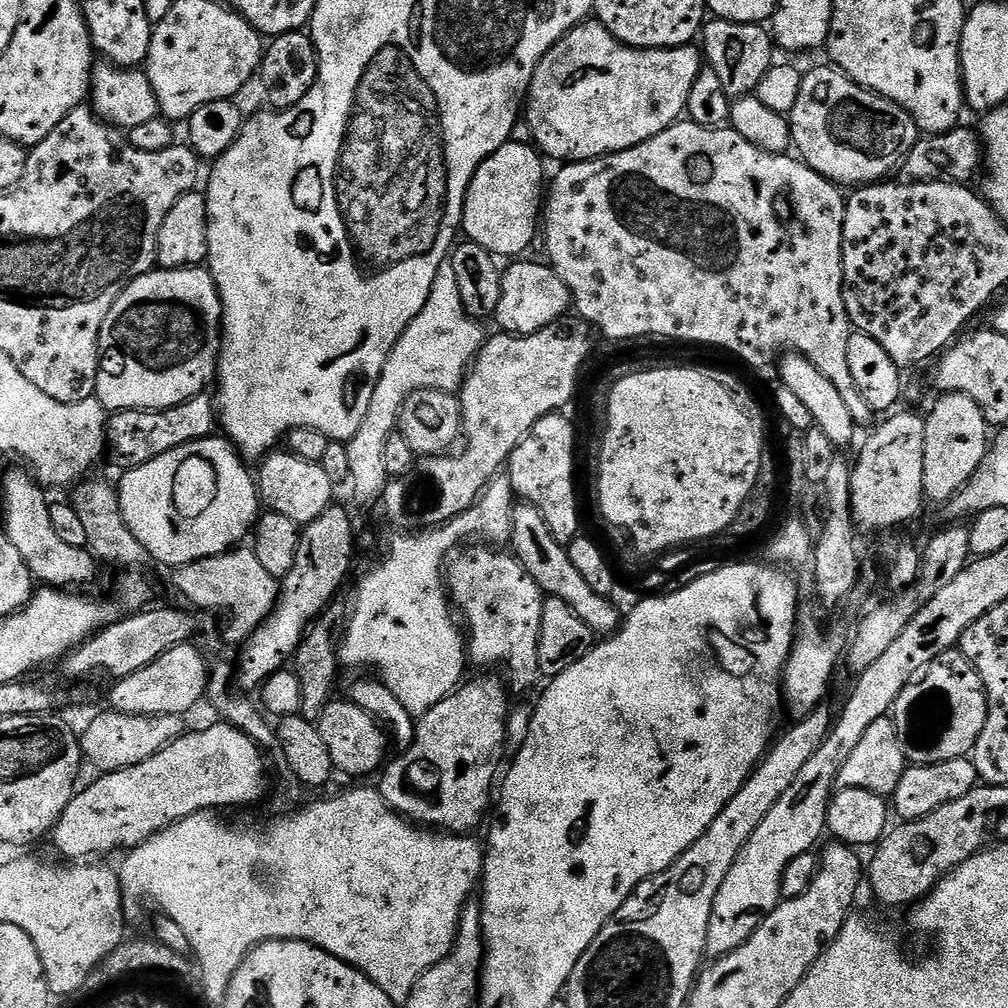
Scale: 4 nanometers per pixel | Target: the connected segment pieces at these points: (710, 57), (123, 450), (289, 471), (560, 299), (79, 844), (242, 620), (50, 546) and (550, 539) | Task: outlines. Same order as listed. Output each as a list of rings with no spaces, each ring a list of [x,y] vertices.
[[[712,18],[702,29],[703,40],[703,55],[714,70],[714,74],[718,74],[722,90],[726,90],[730,98],[753,95],[766,70],[773,66],[774,40],[769,29],[759,24],[739,24],[733,20]]]
[[[201,394],[173,408],[131,408],[125,412],[111,413],[106,429],[106,448],[111,455],[112,452],[116,455],[118,463],[128,468],[137,468],[158,458],[158,454],[166,454],[183,444],[207,440],[217,428],[218,409],[213,397]]]
[[[273,450],[264,457],[259,468],[258,491],[263,507],[270,512],[286,514],[290,522],[301,526],[314,522],[314,518],[333,503],[332,480],[324,464],[306,462],[287,450]]]
[[[520,258],[503,269],[502,296],[498,298],[498,310],[494,317],[500,323],[499,331],[513,336],[529,336],[551,324],[559,324],[572,308],[572,295],[547,263],[535,264],[529,258]]]
[[[225,722],[215,723],[201,732],[185,731],[183,736],[158,750],[158,754],[146,758],[146,762],[97,775],[97,780],[89,788],[81,787],[50,833],[50,840],[56,843],[57,850],[64,855],[61,857],[68,862],[80,862],[85,858],[100,858],[103,852],[112,852],[115,848],[131,850],[142,841],[149,840],[156,832],[195,812],[258,803],[268,792],[270,768],[265,753],[242,730]]]
[[[240,546],[237,547],[235,550],[229,550],[227,552],[222,553],[221,556],[211,556],[210,558],[202,558],[196,564],[179,565],[179,567],[177,567],[175,571],[173,571],[176,573],[174,573],[172,576],[173,582],[176,583],[177,590],[180,591],[181,594],[184,595],[190,603],[192,603],[189,605],[191,605],[193,609],[203,610],[209,614],[217,614],[216,612],[221,612],[221,614],[224,615],[226,619],[228,619],[228,625],[226,625],[224,628],[224,636],[226,639],[229,640],[230,643],[236,644],[235,646],[243,645],[245,642],[251,640],[252,635],[254,635],[256,632],[256,629],[259,628],[260,625],[263,624],[264,621],[272,615],[280,598],[280,584],[278,583],[278,581],[276,581],[276,579],[273,576],[271,576],[271,574],[268,571],[266,571],[265,568],[262,567],[262,562],[258,562],[258,558],[256,557],[255,551],[253,551],[251,547],[244,547],[245,546]]]
[[[20,468],[4,476],[3,532],[8,535],[10,542],[14,542],[18,554],[22,554],[22,562],[26,562],[30,574],[41,585],[65,590],[83,589],[80,587],[90,583],[96,576],[96,556],[88,550],[66,546],[66,542],[62,542],[54,526],[50,526],[50,500],[44,497],[45,489],[31,471]]]
[[[517,503],[514,510],[510,548],[520,565],[528,571],[528,576],[534,578],[534,582],[538,582],[545,597],[562,598],[562,602],[566,602],[570,606],[570,610],[574,610],[574,614],[578,614],[578,618],[582,618],[591,626],[593,633],[612,634],[620,627],[622,612],[611,604],[613,601],[609,597],[595,592],[590,586],[590,582],[586,582],[586,578],[582,578],[582,574],[578,574],[574,562],[570,562],[567,547],[559,544],[554,538],[554,534],[550,534],[550,526],[546,526],[546,518],[542,518],[542,514],[538,514],[538,510],[533,504]]]

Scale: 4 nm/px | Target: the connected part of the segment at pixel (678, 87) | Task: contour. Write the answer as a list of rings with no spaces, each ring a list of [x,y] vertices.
[[[592,18],[583,24],[577,24],[560,39],[550,51],[538,62],[534,70],[534,78],[528,87],[526,97],[526,123],[532,131],[532,139],[535,147],[545,157],[553,156],[559,162],[575,162],[578,160],[597,160],[600,156],[609,156],[612,152],[630,150],[666,130],[671,124],[677,123],[685,115],[688,99],[690,98],[690,86],[698,78],[702,67],[702,52],[695,43],[683,44],[677,48],[629,48],[627,44],[621,44],[606,26],[602,26],[599,20]]]

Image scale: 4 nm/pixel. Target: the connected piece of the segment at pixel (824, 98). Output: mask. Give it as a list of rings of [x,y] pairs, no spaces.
[[[827,66],[828,68],[816,68],[813,72],[810,70],[804,72],[804,81],[802,82],[802,90],[798,90],[798,102],[794,102],[794,110],[790,114],[790,123],[792,125],[792,143],[795,151],[798,153],[799,159],[814,169],[820,176],[826,177],[837,186],[845,186],[844,184],[852,184],[851,186],[867,186],[873,182],[880,182],[885,179],[884,176],[891,168],[899,169],[908,151],[916,145],[918,139],[918,129],[914,118],[906,110],[902,110],[902,106],[898,106],[894,102],[890,102],[884,96],[879,96],[877,92],[872,92],[868,88],[863,88],[861,84],[855,84],[850,77],[845,76],[839,68],[835,66]]]

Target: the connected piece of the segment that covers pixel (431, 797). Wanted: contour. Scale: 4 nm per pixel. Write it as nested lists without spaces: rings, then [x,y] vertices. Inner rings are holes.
[[[480,674],[477,680],[469,679],[461,683],[455,692],[442,698],[438,706],[419,717],[411,746],[403,749],[399,753],[400,757],[392,765],[389,763],[379,777],[378,791],[392,807],[392,811],[417,825],[443,830],[449,834],[475,833],[474,830],[483,822],[484,815],[487,812],[489,815],[494,789],[505,763],[504,743],[508,740],[508,696],[510,697],[505,681],[503,684],[498,677],[492,675],[496,674]]]

